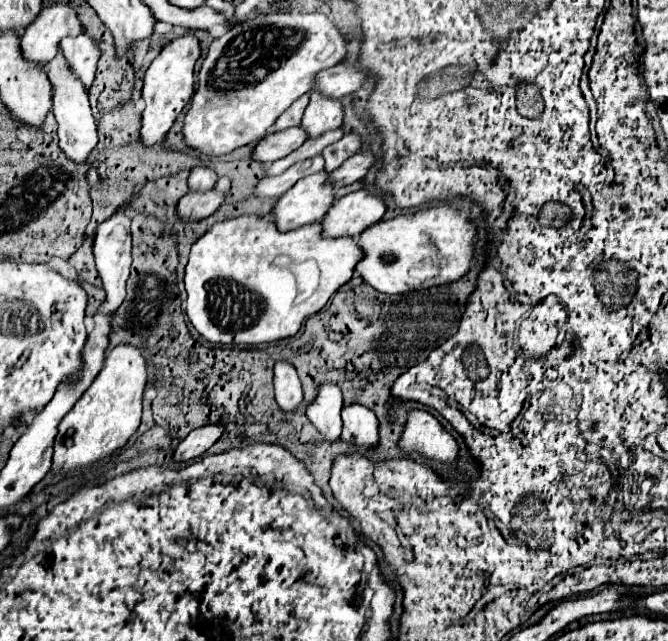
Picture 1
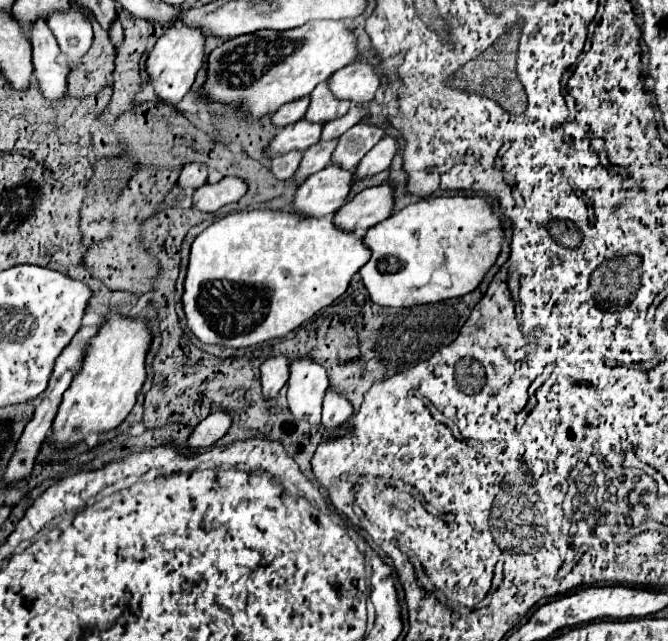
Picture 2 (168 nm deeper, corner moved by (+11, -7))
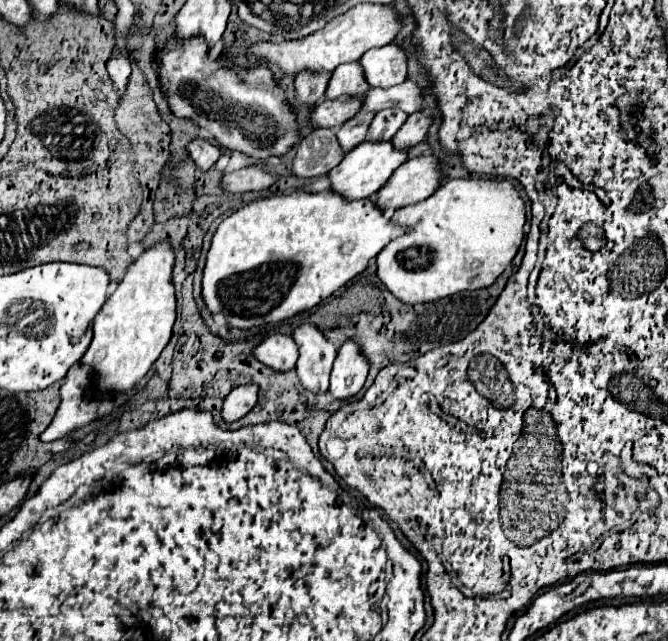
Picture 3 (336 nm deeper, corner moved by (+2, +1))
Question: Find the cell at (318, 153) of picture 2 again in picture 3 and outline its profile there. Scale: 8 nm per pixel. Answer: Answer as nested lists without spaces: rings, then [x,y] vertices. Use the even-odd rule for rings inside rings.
[[[368,112],[368,114],[356,114],[354,118],[350,118],[348,122],[344,122],[338,130],[338,144],[344,152],[350,152],[354,146],[358,146],[360,142],[364,142],[366,138],[366,130],[368,130],[368,124],[372,120],[374,112]]]

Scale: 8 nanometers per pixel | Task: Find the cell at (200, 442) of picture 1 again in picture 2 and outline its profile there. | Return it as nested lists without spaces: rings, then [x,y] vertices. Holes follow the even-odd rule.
[[[225,410],[209,414],[205,420],[201,420],[195,428],[195,432],[189,438],[189,448],[207,448],[213,446],[219,438],[227,434],[231,426],[231,416]]]

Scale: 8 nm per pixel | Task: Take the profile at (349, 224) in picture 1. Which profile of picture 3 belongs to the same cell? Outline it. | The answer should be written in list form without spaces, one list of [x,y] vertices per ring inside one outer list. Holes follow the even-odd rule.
[[[432,156],[406,160],[376,192],[374,204],[378,204],[378,208],[384,212],[394,212],[398,208],[416,204],[436,190],[440,176],[438,162]]]

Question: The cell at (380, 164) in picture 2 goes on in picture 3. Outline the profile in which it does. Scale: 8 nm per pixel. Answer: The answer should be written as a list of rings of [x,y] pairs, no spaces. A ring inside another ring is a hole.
[[[414,112],[406,118],[400,130],[392,138],[392,146],[396,150],[408,150],[426,138],[428,126],[432,124],[432,116],[426,112]]]

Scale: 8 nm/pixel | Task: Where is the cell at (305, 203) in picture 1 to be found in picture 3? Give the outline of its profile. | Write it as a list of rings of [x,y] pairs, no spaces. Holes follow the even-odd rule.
[[[362,142],[358,148],[350,150],[342,162],[328,172],[330,190],[340,194],[344,200],[362,200],[376,194],[382,184],[392,176],[392,172],[406,160],[406,152],[394,150],[390,142]]]

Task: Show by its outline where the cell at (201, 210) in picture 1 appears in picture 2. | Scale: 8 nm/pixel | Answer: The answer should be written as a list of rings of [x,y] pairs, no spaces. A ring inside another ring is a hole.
[[[225,176],[217,184],[205,184],[195,190],[193,194],[193,208],[201,212],[215,212],[217,208],[237,202],[241,196],[245,196],[247,184],[245,180],[237,176]]]

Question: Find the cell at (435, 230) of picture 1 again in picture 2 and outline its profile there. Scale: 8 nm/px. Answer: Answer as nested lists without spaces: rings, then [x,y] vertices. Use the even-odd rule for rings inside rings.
[[[451,194],[423,198],[369,228],[369,232],[365,234],[365,244],[371,248],[373,256],[359,270],[359,274],[371,294],[371,300],[379,306],[409,308],[417,304],[441,302],[447,298],[459,298],[473,292],[483,282],[485,274],[491,270],[501,254],[503,238],[505,232],[499,214],[495,214],[491,204],[481,196]]]

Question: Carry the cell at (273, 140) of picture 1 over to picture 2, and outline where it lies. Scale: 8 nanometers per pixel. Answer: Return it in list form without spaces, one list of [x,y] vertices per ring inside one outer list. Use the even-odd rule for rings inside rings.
[[[299,120],[295,124],[289,124],[289,126],[281,128],[281,132],[273,138],[267,152],[273,158],[279,154],[287,154],[291,150],[305,150],[305,148],[319,142],[321,128],[323,128],[323,124],[313,124],[307,120]]]

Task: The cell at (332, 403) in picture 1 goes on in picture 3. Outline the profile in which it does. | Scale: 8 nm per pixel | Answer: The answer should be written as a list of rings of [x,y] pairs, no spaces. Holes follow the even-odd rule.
[[[302,324],[292,334],[300,348],[300,358],[296,362],[296,374],[304,390],[312,394],[328,392],[330,368],[336,358],[336,348],[322,336],[314,324]]]

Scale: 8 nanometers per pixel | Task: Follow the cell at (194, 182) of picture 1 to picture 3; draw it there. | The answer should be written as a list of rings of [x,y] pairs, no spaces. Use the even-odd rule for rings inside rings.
[[[204,138],[192,140],[192,142],[188,144],[188,152],[190,152],[192,160],[196,162],[196,166],[198,166],[202,172],[210,170],[210,168],[216,164],[216,160],[220,158],[220,150],[218,150],[216,146],[212,146],[210,142],[206,142]]]

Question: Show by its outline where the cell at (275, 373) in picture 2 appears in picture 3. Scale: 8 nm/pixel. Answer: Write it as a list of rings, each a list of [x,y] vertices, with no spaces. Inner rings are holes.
[[[272,334],[254,350],[254,356],[276,372],[290,372],[298,360],[298,346],[290,336]]]

